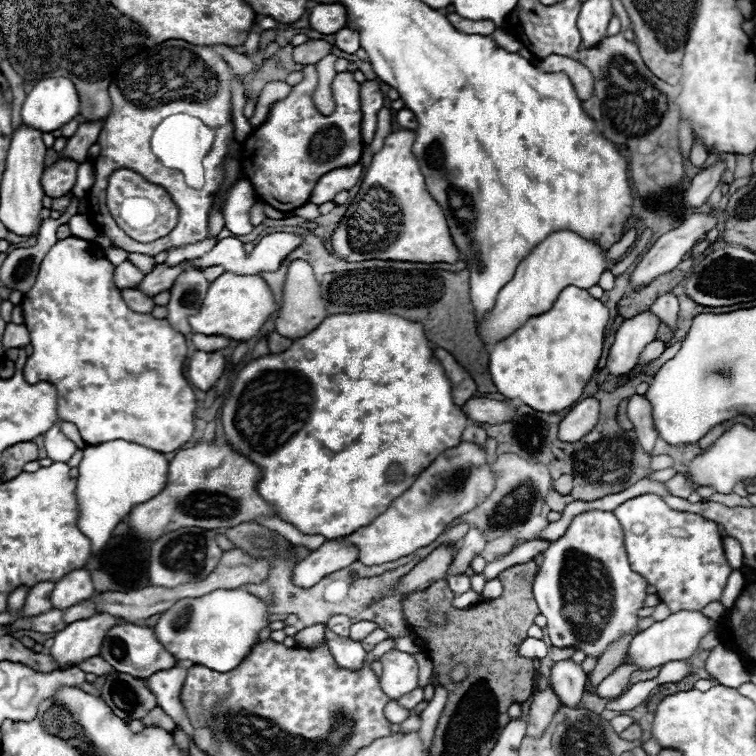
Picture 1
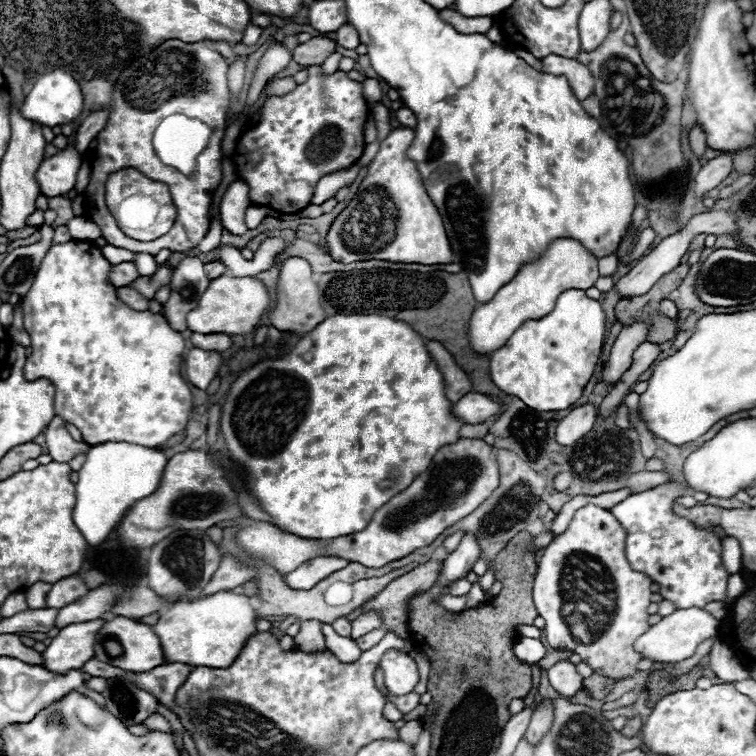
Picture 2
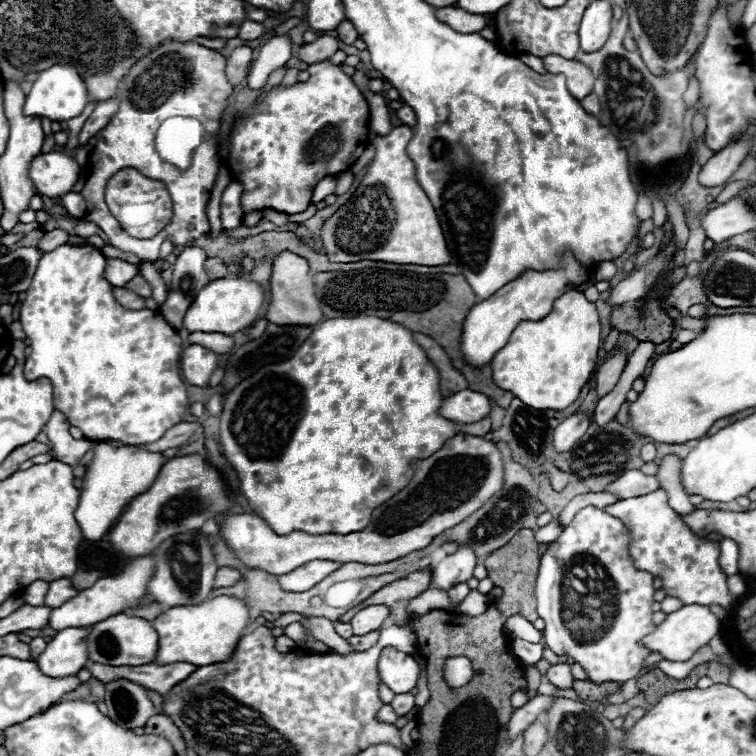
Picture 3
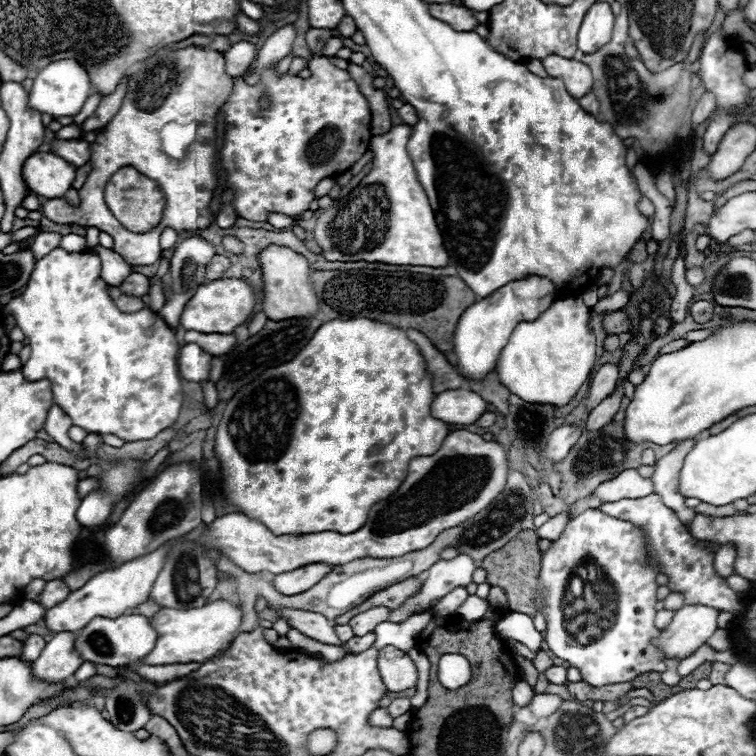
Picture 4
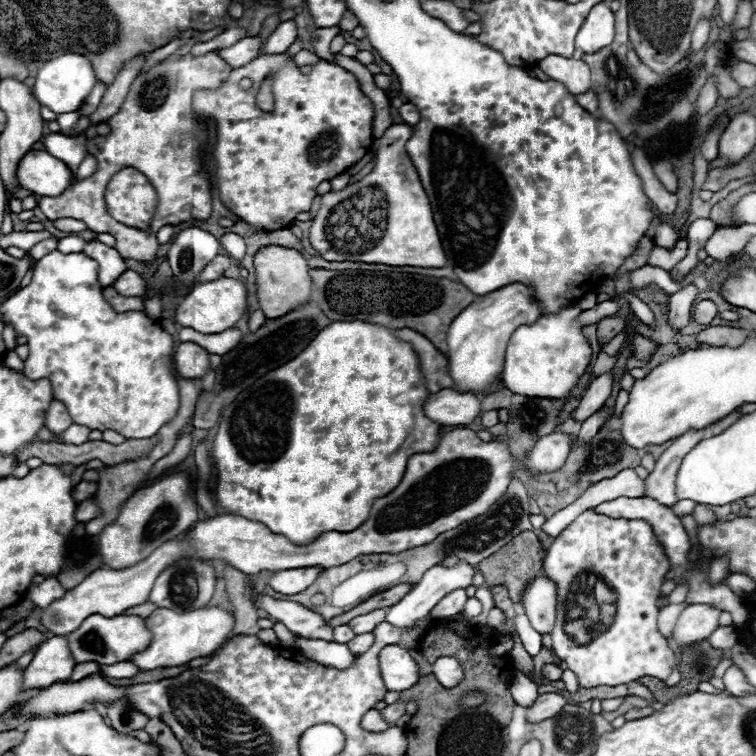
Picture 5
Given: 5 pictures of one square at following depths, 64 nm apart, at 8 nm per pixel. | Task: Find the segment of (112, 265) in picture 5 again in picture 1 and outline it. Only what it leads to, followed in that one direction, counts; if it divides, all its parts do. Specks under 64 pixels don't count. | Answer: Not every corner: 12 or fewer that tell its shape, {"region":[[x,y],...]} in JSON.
{"region":[[128,260],[116,266],[114,284],[138,288],[144,274]]}

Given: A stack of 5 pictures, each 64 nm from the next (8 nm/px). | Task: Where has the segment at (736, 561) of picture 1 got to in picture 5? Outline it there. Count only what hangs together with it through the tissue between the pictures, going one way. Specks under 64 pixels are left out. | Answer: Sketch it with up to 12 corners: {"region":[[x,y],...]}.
{"region":[[714,558],[710,582],[722,582],[728,576],[728,558]]}

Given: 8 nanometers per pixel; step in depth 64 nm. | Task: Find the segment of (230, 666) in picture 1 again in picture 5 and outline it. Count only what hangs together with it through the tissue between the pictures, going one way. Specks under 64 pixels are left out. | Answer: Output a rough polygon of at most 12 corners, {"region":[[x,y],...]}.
{"region":[[218,606],[146,618],[140,670],[182,666],[214,654],[234,628]]}

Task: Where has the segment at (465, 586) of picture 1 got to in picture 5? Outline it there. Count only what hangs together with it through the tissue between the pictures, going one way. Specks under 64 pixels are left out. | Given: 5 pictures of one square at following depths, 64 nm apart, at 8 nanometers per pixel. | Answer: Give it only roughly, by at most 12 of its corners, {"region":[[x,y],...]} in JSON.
{"region":[[458,588],[434,606],[432,618],[460,614],[466,604],[466,590]]}

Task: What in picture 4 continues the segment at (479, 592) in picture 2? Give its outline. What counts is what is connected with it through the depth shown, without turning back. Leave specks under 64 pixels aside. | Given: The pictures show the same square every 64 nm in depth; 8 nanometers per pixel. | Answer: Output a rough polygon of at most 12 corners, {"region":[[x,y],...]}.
{"region":[[470,594],[458,608],[464,620],[478,620],[488,612],[490,604]]}

